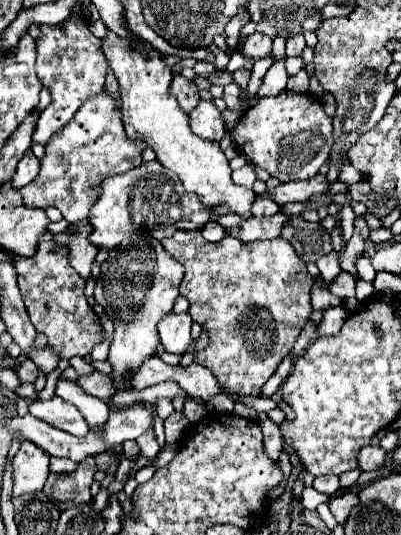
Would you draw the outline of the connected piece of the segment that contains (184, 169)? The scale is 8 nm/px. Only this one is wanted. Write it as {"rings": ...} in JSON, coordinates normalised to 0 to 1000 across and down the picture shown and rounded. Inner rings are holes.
{"rings":[[[277,58],[257,73],[257,99],[302,163],[302,185],[307,185],[302,211],[307,211],[317,252],[327,260],[347,256],[367,264],[367,271],[392,286],[392,301],[416,316],[426,316],[431,323],[441,323],[456,350],[471,361],[486,361],[496,376],[511,379],[511,387],[566,383],[581,398],[621,406],[626,379],[636,376],[631,353],[591,350],[576,338],[571,301],[541,267],[496,260],[486,249],[476,249],[466,215],[451,207],[441,189],[421,178],[421,155],[431,140],[426,140],[426,125],[416,125],[397,110],[397,99],[377,84],[367,84],[362,99],[347,99],[327,80],[297,73]]]}

